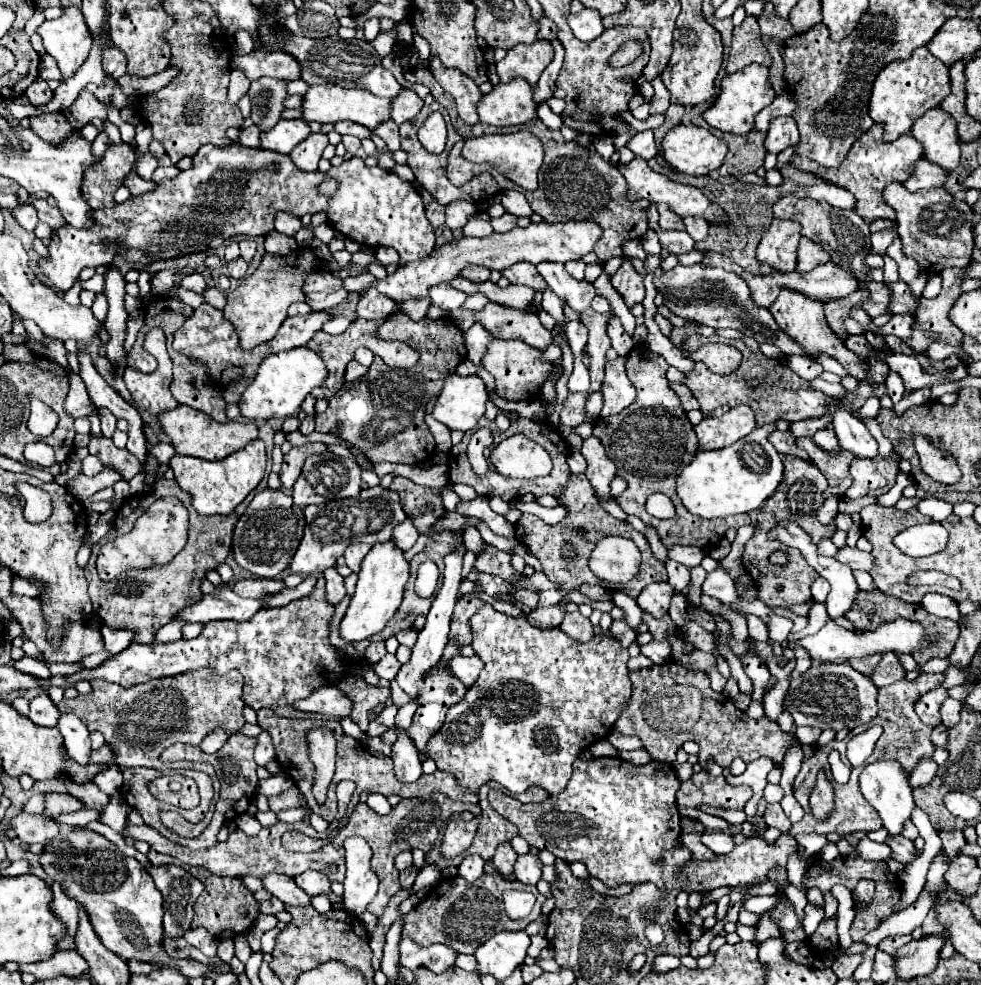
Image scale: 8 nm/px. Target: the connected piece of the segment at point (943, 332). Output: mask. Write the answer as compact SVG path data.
M945 268L943 270L943 288L937 298L933 300L919 300L919 306L915 310L915 322L913 322L913 334L911 338L903 340L913 352L927 356L927 348L931 342L945 342L951 346L963 344L963 332L957 326L951 326L949 310L959 298L959 268Z

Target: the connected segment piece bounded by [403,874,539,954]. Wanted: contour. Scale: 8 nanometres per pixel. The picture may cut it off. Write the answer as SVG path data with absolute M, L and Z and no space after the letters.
M481 876L477 882L463 882L463 878L445 878L437 886L429 890L427 900L423 900L417 908L413 908L409 914L405 914L405 926L403 934L407 934L413 942L419 942L421 946L431 944L447 944L459 954L473 954L487 938L495 936L497 932L515 932L525 930L529 922L533 922L539 916L539 904L535 904L533 914L511 920L501 904L501 898L491 898L491 876Z

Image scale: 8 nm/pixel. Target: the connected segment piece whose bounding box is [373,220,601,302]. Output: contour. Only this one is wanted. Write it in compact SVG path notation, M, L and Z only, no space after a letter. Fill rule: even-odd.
M589 220L581 222L539 222L529 224L527 228L513 228L505 234L491 234L487 238L459 238L453 242L447 242L443 246L437 246L427 258L419 262L405 262L401 264L393 274L389 274L383 280L375 280L373 286L387 298L401 302L407 298L427 298L427 290L435 284L453 280L465 266L477 264L485 266L489 270L505 270L517 262L569 262L569 260L581 260L587 252L593 250L595 242L601 238L601 226Z

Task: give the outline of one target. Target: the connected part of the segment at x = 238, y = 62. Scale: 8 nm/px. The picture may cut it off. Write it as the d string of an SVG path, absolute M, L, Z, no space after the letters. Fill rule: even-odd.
M253 50L251 54L239 56L233 54L233 66L239 66L249 80L257 80L261 76L277 78L277 80L295 80L299 78L299 64L289 54Z

